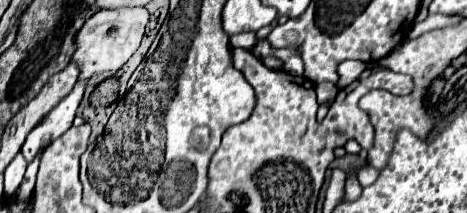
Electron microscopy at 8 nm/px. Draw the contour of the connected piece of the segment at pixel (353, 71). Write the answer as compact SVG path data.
M344 61L344 63L340 63L338 65L338 83L336 83L336 87L338 89L344 89L344 87L348 87L352 81L356 81L358 77L360 77L360 73L366 69L366 65L364 63L356 63L356 61Z

